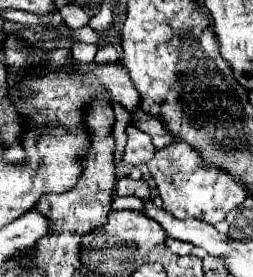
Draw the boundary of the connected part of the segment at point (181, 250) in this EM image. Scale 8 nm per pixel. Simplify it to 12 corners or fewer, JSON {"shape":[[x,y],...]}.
{"shape":[[167,238],[167,248],[177,256],[193,250],[189,242]]}

